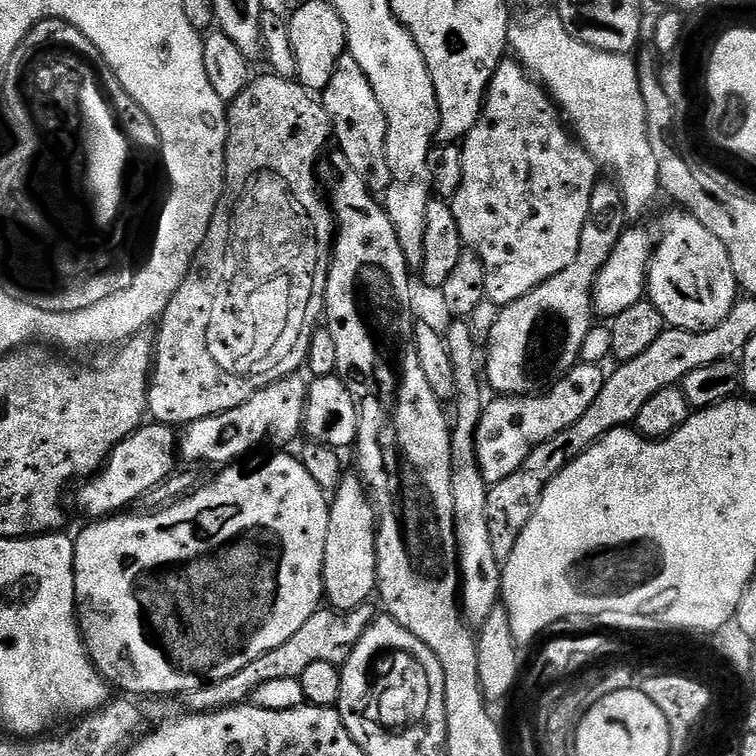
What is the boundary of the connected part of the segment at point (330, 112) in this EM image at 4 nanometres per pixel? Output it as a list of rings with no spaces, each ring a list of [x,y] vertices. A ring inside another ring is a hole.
[[[345,55],[338,58],[338,66],[324,87],[322,93],[324,112],[328,115],[331,135],[334,144],[340,147],[344,155],[347,171],[358,174],[365,184],[375,185],[375,180],[383,181],[388,176],[388,159],[386,158],[386,114],[382,114],[382,106],[378,106],[378,98],[374,98],[374,89],[370,86],[370,78],[362,74],[362,69],[354,58]]]

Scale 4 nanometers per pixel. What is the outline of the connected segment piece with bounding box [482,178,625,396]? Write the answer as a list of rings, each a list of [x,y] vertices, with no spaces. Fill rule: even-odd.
[[[601,179],[590,194],[589,216],[586,226],[582,226],[582,238],[572,264],[497,311],[500,313],[488,332],[488,361],[485,359],[482,364],[487,387],[489,384],[493,393],[537,395],[578,363],[582,341],[594,326],[592,283],[625,227],[621,212],[619,188],[611,179]]]

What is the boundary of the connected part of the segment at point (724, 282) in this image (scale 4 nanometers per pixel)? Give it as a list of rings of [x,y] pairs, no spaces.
[[[672,210],[661,218],[660,224],[664,233],[660,241],[655,241],[648,257],[648,279],[646,281],[646,296],[652,301],[658,314],[662,314],[668,328],[681,328],[687,332],[705,332],[708,328],[718,326],[726,314],[736,305],[738,299],[738,285],[734,278],[734,270],[730,266],[730,258],[726,248],[698,222],[690,213],[683,210]]]

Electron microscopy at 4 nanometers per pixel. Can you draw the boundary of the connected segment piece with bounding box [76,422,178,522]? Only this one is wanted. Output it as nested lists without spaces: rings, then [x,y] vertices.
[[[145,423],[122,442],[118,442],[118,446],[114,446],[108,459],[103,462],[103,467],[77,487],[81,487],[76,492],[77,510],[89,516],[89,521],[95,522],[131,509],[128,507],[140,501],[146,490],[154,490],[154,486],[172,475],[172,459],[177,459],[177,456],[177,433],[166,424]]]

